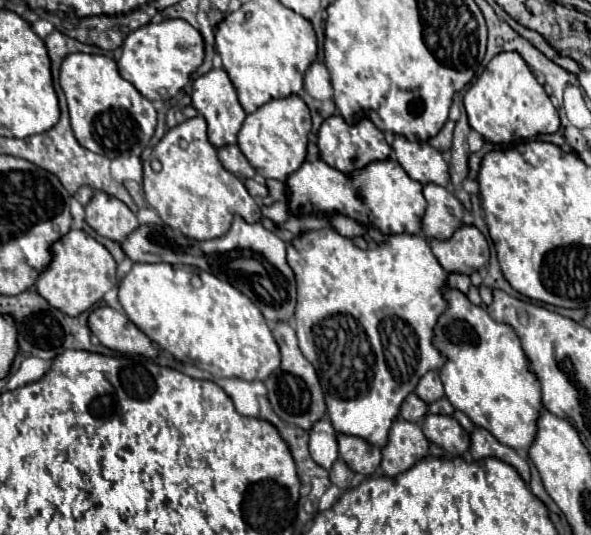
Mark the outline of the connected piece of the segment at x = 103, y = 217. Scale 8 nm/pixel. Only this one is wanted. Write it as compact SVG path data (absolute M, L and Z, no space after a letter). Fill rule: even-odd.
M95 191L91 201L85 205L85 213L85 221L91 229L117 243L123 243L139 227L135 213L123 205L123 201L107 193Z

